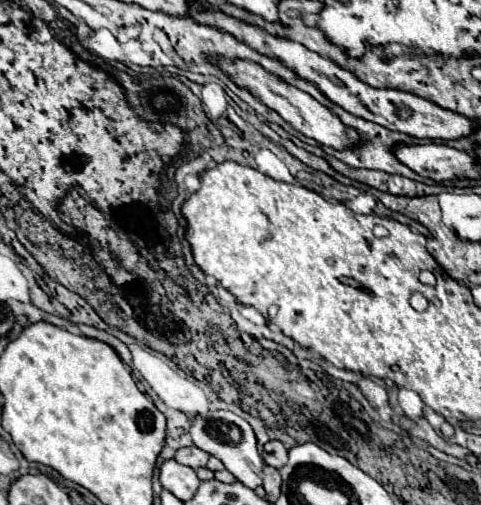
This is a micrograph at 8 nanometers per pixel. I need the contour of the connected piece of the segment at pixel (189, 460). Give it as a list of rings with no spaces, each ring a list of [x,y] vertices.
[[[189,446],[189,448],[179,448],[179,450],[175,452],[175,460],[177,460],[179,464],[185,464],[185,466],[197,470],[197,468],[201,468],[201,466],[207,466],[209,454],[203,452],[203,450],[199,450],[197,446]]]

